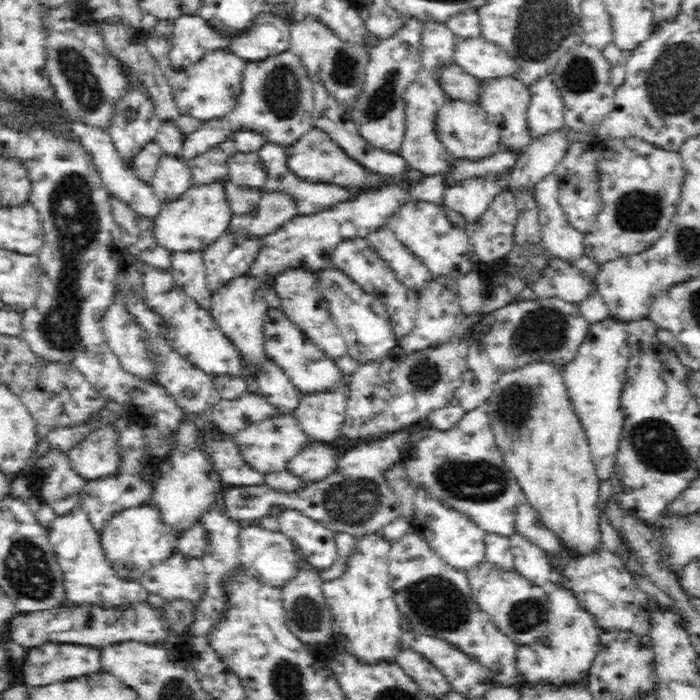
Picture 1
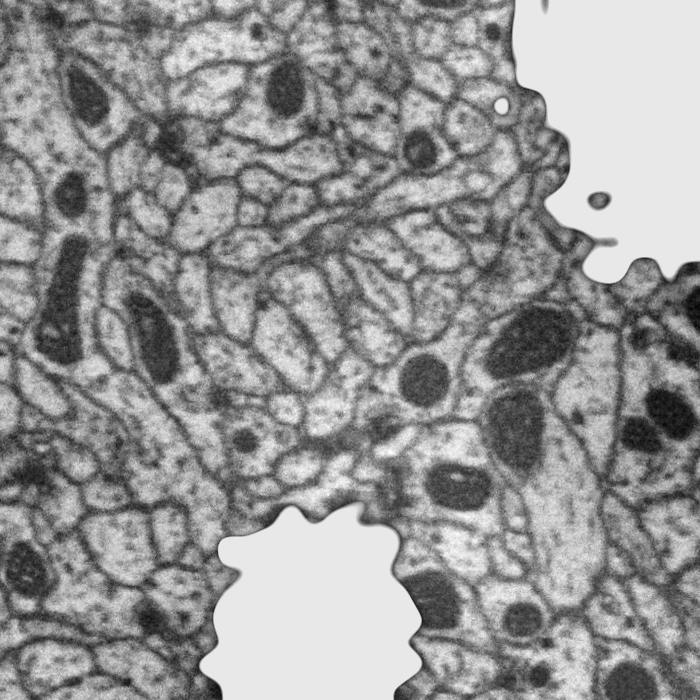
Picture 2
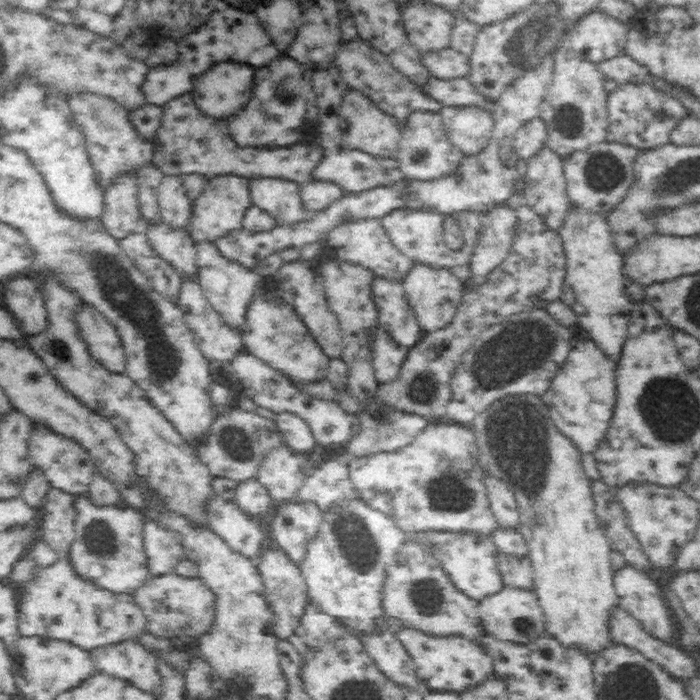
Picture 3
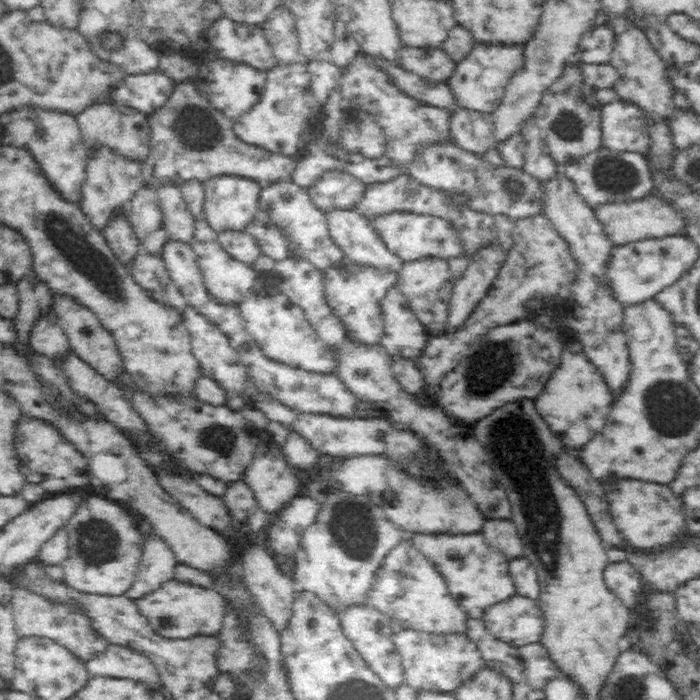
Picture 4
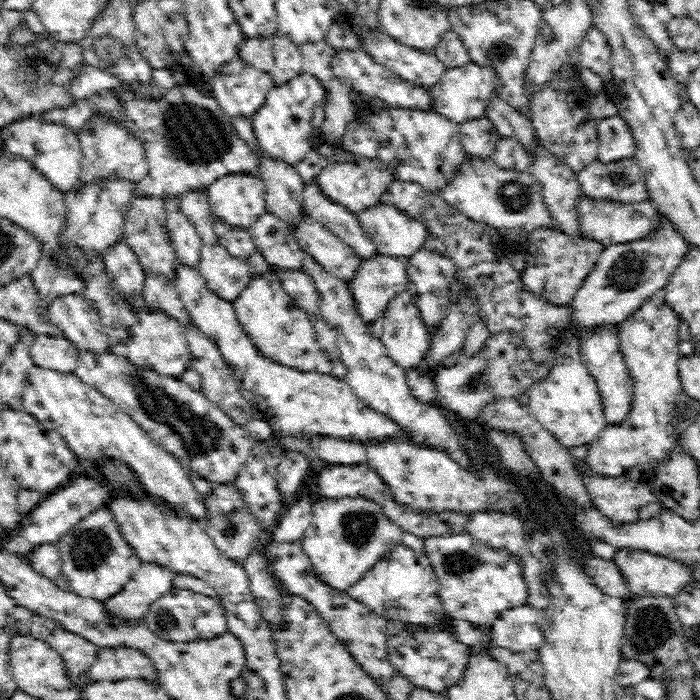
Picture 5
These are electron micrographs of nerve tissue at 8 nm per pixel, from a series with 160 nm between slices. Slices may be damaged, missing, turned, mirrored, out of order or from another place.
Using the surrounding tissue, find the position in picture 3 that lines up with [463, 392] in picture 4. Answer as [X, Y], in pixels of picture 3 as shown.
[463, 392]

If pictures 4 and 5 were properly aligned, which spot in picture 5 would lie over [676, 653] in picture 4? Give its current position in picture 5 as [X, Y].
[676, 653]

